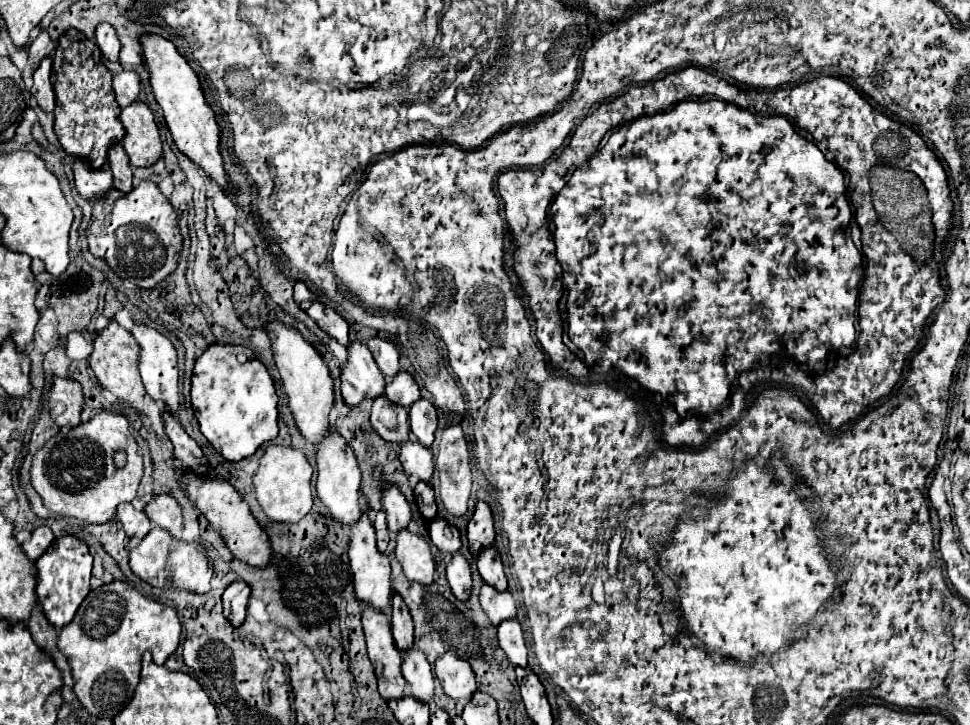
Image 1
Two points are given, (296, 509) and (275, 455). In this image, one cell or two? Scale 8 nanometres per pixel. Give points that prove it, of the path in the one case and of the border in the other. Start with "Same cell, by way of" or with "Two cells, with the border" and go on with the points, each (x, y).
Same cell, by way of (288, 481)

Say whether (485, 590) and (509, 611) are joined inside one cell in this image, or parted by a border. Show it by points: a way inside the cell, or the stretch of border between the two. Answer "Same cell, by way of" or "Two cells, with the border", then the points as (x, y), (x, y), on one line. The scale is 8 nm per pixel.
Same cell, by way of (488, 606)

